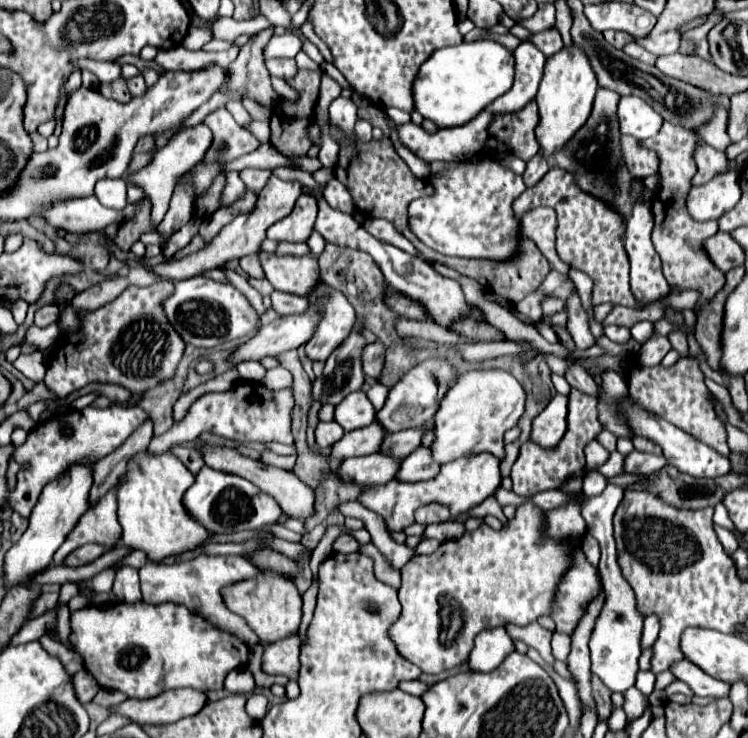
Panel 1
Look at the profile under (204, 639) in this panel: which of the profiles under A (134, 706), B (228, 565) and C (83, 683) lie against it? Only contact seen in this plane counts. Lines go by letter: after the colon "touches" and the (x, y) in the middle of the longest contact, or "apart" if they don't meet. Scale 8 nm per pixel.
A: touches (167, 690)
B: touches (202, 616)
C: touches (93, 677)

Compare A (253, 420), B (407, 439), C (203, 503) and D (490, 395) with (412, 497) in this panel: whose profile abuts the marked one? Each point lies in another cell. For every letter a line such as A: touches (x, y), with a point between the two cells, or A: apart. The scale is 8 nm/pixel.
A: apart
B: apart
C: apart
D: touches (474, 455)

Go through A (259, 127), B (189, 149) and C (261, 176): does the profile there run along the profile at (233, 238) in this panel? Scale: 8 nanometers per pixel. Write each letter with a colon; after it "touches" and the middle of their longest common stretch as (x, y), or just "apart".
A: apart
B: apart
C: touches (265, 183)

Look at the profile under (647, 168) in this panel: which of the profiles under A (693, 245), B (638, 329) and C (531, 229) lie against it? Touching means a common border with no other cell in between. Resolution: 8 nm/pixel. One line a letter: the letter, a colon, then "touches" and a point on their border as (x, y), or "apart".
A: touches (650, 150)
B: apart
C: apart

